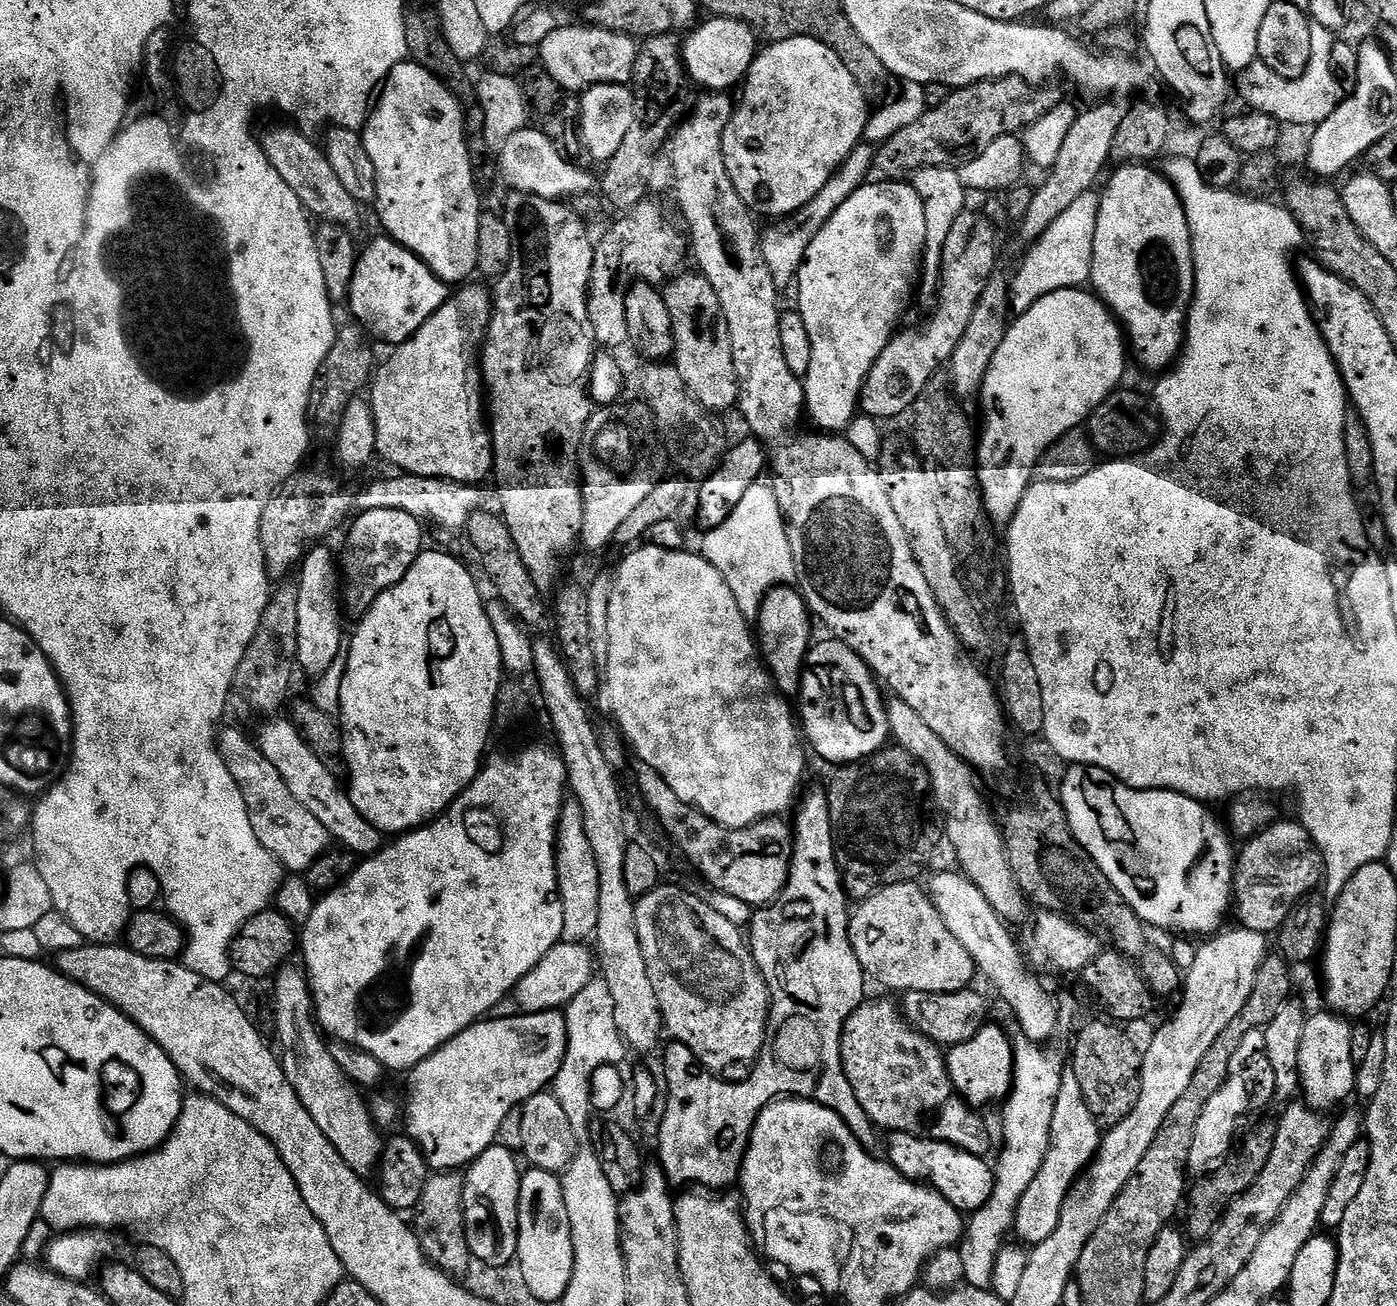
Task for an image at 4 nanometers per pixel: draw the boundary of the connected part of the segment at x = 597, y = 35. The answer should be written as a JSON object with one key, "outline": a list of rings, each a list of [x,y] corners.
{"outline":[[[572,24],[569,28],[559,26],[540,44],[538,60],[544,63],[546,75],[554,78],[565,93],[582,94],[599,84],[631,85],[636,75],[637,41],[605,28],[580,24]]]}

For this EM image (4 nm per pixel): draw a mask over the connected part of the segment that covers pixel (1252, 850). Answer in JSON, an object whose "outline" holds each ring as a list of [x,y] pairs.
{"outline":[[[1279,819],[1261,828],[1255,836],[1247,841],[1243,849],[1239,849],[1236,857],[1236,880],[1232,883],[1232,895],[1234,897],[1235,923],[1246,930],[1263,932],[1265,934],[1279,933],[1280,927],[1286,922],[1290,910],[1299,904],[1305,896],[1315,893],[1316,887],[1321,887],[1325,879],[1324,856],[1318,850],[1314,838],[1304,829],[1304,825],[1295,819]]]}

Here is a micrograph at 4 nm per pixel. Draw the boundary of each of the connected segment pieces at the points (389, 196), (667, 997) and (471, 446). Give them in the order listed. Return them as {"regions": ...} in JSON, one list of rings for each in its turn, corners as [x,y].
{"regions":[[[[413,62],[394,66],[379,89],[368,114],[368,123],[362,129],[366,154],[370,154],[370,162],[374,162],[378,174],[374,209],[385,228],[381,229],[426,262],[432,273],[449,286],[463,285],[469,279],[467,276],[477,271],[478,262],[482,192],[476,186],[477,176],[472,172],[464,131],[465,109],[454,94],[435,73]]],[[[668,882],[636,900],[636,925],[642,958],[646,958],[646,970],[650,973],[667,1035],[672,1035],[675,1043],[685,1044],[713,1074],[724,1074],[735,1064],[755,1061],[764,1049],[770,1001],[768,987],[746,943],[745,933],[726,922],[708,905],[707,899],[699,900],[694,893]]],[[[469,283],[459,290],[453,291],[448,300],[430,318],[426,318],[426,326],[418,330],[418,334],[406,341],[405,344],[397,344],[391,349],[392,357],[384,365],[375,369],[370,381],[370,403],[372,405],[372,417],[376,428],[376,456],[384,459],[386,463],[393,464],[393,469],[409,476],[431,476],[437,480],[453,480],[459,484],[479,485],[493,475],[492,470],[492,434],[486,423],[486,392],[482,387],[482,368],[478,363],[478,357],[482,352],[484,333],[488,331],[488,323],[492,317],[492,292],[484,289],[480,284]]]]}

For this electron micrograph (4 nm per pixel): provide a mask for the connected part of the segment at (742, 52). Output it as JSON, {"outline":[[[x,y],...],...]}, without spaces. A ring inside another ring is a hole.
{"outline":[[[712,16],[708,21],[697,23],[691,32],[682,40],[684,53],[684,70],[689,81],[692,80],[698,87],[708,92],[727,93],[747,77],[750,66],[756,60],[758,51],[758,33],[746,22],[726,18],[725,16]]]}

